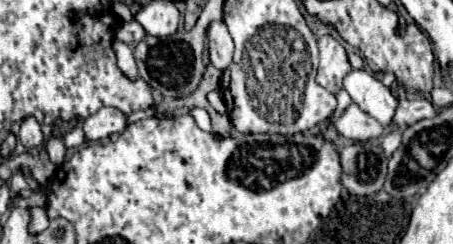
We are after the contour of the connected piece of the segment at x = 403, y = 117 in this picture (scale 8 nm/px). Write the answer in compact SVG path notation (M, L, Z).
M411 97L411 99L403 99L399 101L399 107L397 107L397 113L395 113L395 119L393 123L401 129L421 121L421 119L429 119L429 117L435 117L437 111L433 107L433 103L425 97Z

